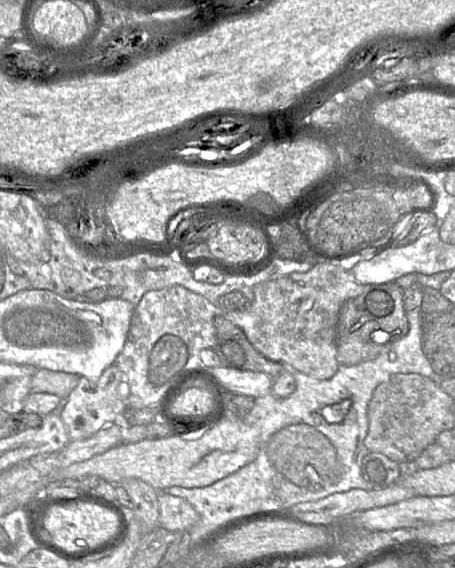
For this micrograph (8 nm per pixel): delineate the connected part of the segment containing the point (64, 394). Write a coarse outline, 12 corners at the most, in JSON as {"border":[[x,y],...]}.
{"border":[[38,369],[31,392],[53,393],[66,399],[80,376]]}

